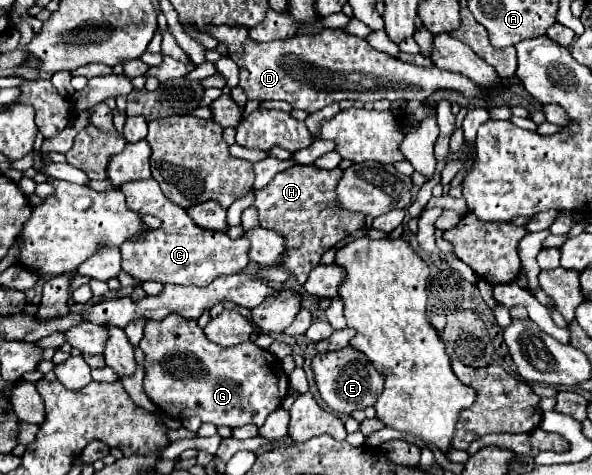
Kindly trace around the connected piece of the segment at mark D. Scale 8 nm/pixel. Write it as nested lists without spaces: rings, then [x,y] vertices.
[[[208,26],[208,34],[218,42],[228,44],[230,58],[240,66],[240,88],[250,100],[284,100],[292,108],[306,112],[318,112],[320,108],[340,102],[340,100],[428,100],[436,90],[456,90],[466,98],[484,98],[490,92],[472,84],[466,76],[456,72],[440,70],[436,66],[414,66],[396,58],[390,58],[384,52],[374,50],[364,38],[350,36],[336,30],[324,30],[316,36],[296,36],[290,40],[276,40],[258,44],[248,38],[248,30],[242,26]]]

